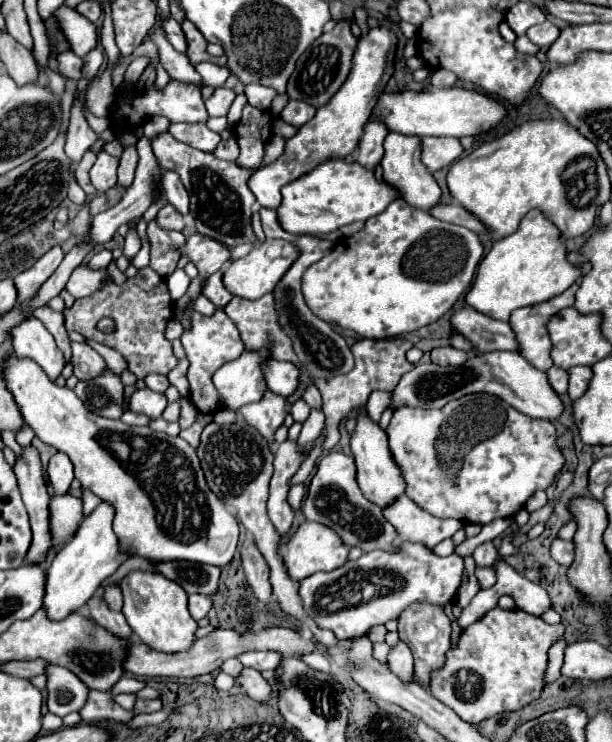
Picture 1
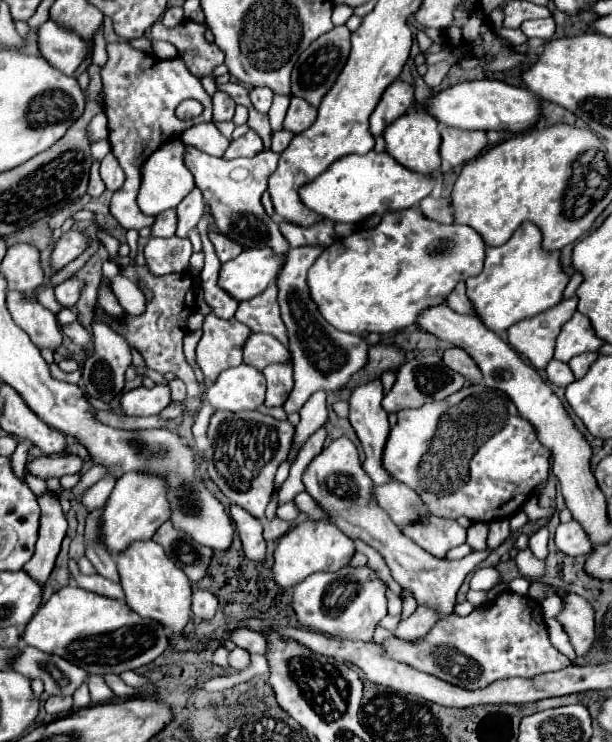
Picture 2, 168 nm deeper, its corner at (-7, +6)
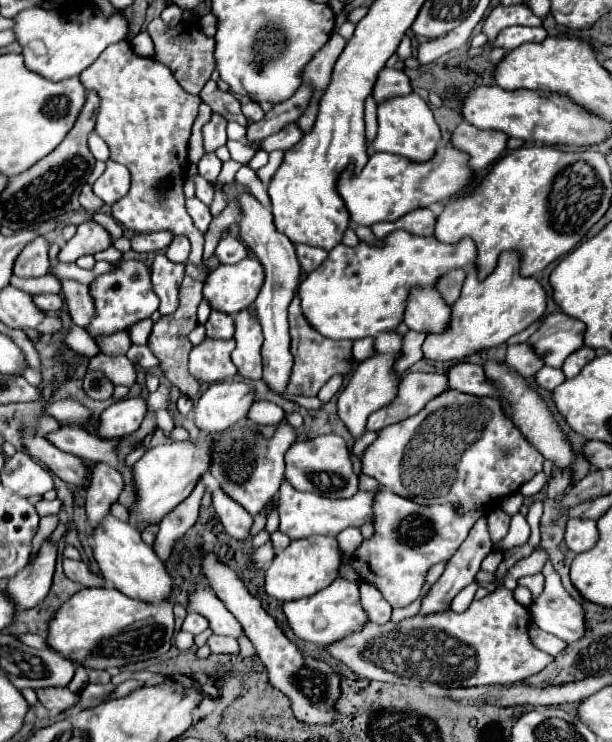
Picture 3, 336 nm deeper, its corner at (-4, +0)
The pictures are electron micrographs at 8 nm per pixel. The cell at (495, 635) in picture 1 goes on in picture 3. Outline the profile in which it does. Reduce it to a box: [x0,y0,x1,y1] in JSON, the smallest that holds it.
[328,586,554,688]

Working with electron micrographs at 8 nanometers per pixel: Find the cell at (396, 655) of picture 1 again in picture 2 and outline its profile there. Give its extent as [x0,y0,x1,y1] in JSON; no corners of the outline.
[395,604,441,642]

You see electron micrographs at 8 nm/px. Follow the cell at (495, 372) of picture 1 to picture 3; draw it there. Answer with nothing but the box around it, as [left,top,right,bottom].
[368,372,448,430]

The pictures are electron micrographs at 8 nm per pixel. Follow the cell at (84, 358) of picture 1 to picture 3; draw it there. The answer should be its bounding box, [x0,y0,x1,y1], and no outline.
[38,316,62,334]

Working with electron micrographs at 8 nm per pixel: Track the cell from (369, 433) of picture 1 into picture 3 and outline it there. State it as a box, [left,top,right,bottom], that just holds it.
[338,332,402,438]

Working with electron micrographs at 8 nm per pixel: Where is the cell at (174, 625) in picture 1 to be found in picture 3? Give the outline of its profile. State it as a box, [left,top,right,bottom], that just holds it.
[92,514,172,604]

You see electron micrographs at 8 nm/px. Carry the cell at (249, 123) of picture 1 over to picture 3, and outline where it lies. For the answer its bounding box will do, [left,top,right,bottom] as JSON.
[200,80,248,126]

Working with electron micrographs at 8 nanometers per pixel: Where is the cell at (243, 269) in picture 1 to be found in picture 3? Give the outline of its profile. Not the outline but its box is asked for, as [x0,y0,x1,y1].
[204,258,264,314]

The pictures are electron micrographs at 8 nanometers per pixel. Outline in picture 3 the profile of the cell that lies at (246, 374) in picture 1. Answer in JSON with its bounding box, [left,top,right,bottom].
[194,382,256,432]

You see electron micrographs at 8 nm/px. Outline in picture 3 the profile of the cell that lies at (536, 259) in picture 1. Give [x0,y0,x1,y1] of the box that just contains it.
[422,250,546,362]

